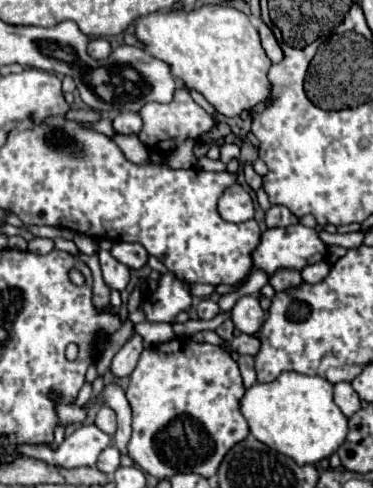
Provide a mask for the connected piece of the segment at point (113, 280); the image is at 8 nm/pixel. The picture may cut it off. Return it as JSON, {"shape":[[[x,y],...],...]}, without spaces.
{"shape":[[[99,251],[99,263],[103,269],[103,279],[111,289],[125,289],[129,283],[129,267],[121,265],[109,251]]]}

